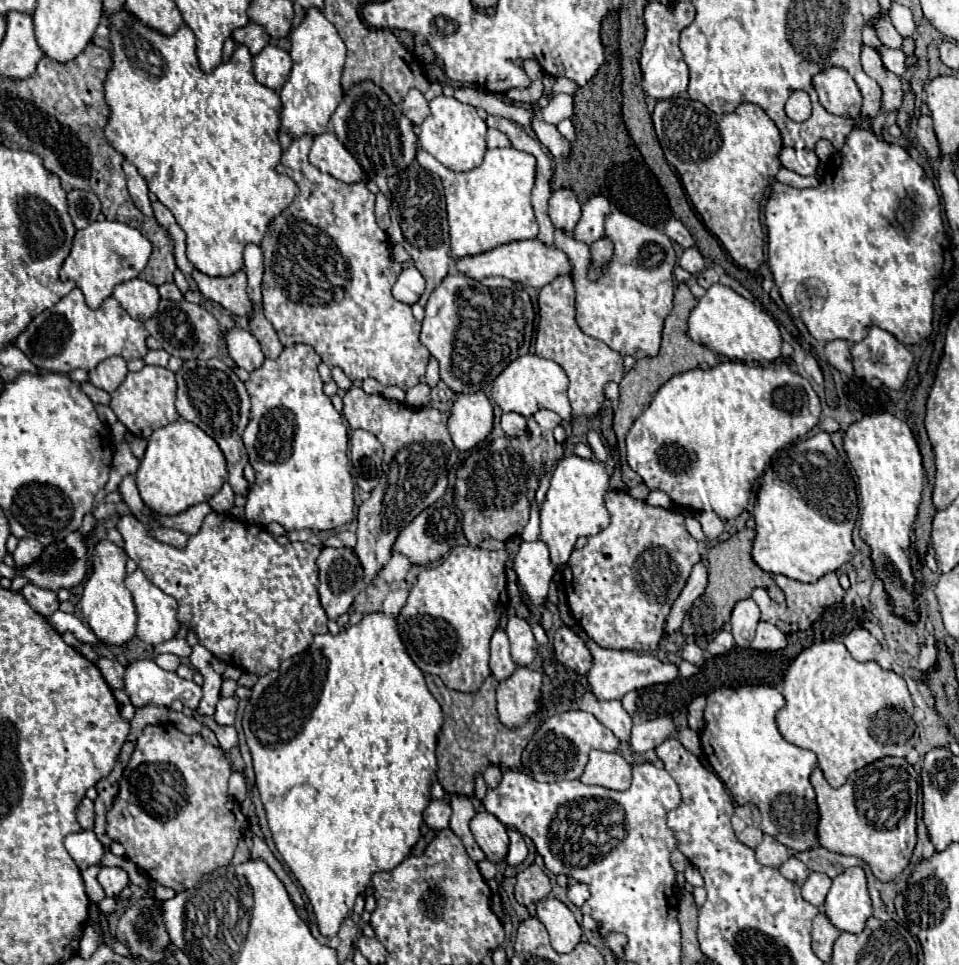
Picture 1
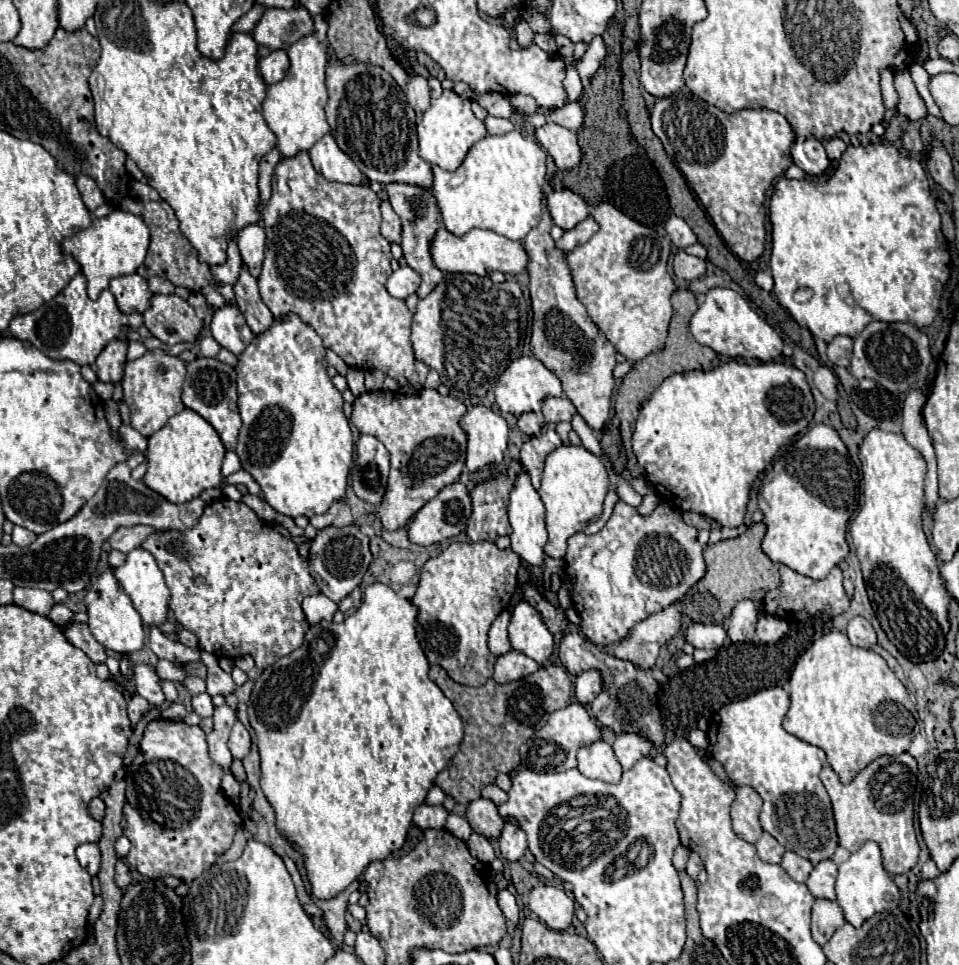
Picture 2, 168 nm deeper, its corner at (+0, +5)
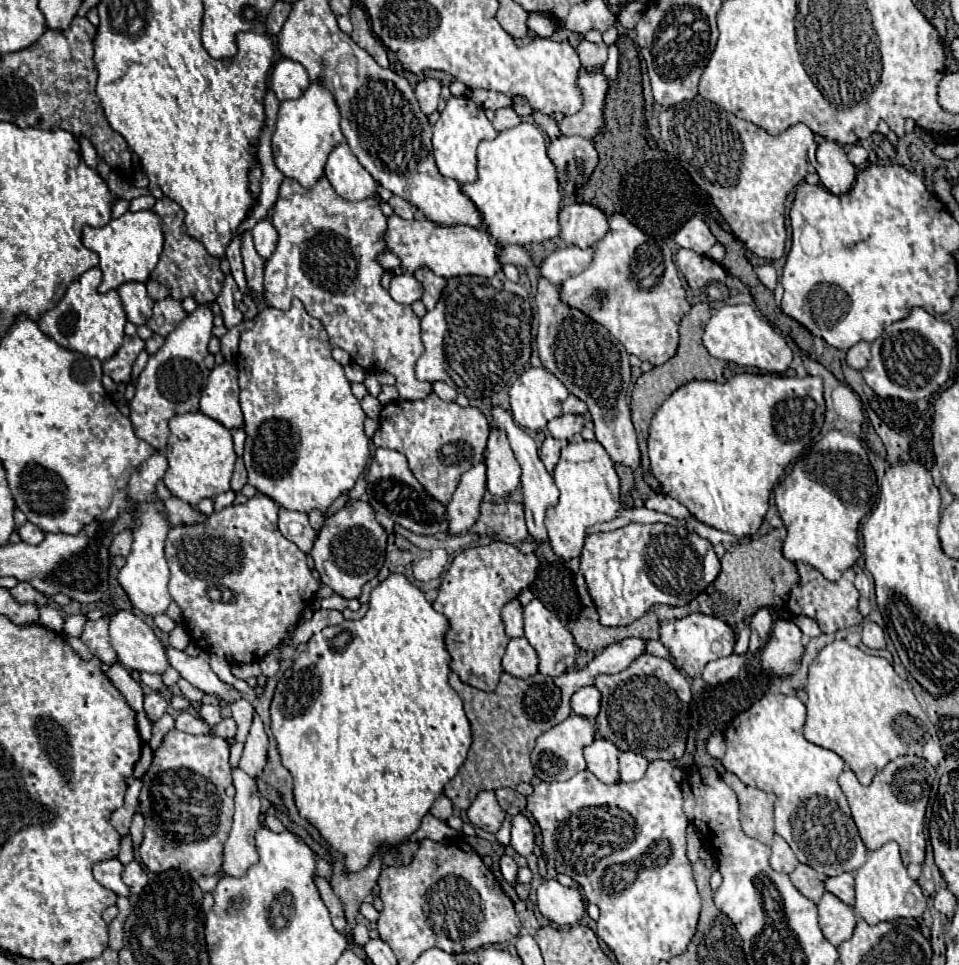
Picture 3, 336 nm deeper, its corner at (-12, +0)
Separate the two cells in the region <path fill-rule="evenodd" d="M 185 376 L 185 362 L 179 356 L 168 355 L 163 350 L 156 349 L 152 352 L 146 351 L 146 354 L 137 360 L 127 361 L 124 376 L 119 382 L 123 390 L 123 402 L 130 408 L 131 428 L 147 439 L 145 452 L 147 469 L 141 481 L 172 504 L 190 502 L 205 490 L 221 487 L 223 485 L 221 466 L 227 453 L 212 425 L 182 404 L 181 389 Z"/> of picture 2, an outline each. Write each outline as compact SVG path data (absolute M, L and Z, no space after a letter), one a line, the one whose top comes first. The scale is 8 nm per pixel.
M163 350L146 351L144 356L134 361L127 361L122 377L121 390L123 402L130 408L131 428L142 436L152 436L163 428L172 416L184 410L181 389L185 381L186 366L179 356L165 354Z
M184 407L163 428L148 437L145 452L147 469L141 481L172 504L190 502L205 490L223 485L221 466L226 453L212 425L193 410Z

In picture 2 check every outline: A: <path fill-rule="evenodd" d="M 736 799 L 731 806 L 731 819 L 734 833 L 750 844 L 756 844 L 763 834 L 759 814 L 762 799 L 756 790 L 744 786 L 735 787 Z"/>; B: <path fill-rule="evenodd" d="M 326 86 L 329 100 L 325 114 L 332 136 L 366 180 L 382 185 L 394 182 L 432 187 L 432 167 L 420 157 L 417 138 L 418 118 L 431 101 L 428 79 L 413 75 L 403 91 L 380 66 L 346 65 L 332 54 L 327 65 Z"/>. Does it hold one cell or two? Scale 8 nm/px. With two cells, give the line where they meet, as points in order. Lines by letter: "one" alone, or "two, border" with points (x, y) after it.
A: one
B: two, border (405, 91), (406, 101), (418, 117)

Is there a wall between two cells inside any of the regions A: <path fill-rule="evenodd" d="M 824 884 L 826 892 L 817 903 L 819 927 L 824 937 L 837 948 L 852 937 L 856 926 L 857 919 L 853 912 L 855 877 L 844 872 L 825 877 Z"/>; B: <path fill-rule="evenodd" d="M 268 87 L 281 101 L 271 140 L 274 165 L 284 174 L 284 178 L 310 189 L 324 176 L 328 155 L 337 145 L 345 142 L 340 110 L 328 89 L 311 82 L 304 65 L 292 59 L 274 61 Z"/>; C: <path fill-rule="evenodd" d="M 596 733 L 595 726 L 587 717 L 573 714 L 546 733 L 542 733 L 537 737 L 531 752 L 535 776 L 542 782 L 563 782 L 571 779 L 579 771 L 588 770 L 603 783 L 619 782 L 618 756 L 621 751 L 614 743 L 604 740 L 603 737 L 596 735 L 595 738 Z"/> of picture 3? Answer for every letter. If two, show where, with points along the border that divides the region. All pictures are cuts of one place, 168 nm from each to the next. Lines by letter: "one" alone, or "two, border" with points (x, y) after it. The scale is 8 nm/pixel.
A: two, border (826, 891), (828, 890), (835, 894), (846, 904), (852, 906)
B: two, border (311, 82), (299, 96), (281, 102)
C: two, border (595, 738), (582, 750), (584, 765), (587, 769)

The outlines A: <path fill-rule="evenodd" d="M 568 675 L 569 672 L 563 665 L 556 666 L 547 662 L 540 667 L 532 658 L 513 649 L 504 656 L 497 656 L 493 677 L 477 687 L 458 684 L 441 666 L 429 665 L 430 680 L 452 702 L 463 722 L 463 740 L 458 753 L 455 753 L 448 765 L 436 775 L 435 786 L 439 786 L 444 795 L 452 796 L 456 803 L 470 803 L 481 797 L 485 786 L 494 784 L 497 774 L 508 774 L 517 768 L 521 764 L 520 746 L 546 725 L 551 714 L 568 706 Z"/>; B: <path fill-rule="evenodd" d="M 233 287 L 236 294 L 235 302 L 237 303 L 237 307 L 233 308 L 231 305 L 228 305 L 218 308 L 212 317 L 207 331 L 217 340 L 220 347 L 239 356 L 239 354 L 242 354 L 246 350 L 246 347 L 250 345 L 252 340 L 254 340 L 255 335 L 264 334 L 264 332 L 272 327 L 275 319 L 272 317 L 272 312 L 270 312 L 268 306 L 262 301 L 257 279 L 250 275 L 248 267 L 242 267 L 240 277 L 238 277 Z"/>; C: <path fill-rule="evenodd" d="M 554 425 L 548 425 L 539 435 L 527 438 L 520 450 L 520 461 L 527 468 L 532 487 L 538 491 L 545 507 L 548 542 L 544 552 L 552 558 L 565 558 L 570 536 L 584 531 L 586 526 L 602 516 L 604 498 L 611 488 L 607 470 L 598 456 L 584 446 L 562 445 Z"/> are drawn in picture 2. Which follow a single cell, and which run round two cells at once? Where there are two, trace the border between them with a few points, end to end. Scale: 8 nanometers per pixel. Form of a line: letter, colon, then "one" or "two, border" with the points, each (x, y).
A: two, border (541, 667), (526, 677), (508, 683), (500, 684), (493, 677)
B: two, border (237, 307), (245, 321), (254, 335)
C: two, border (561, 444), (544, 461), (538, 491)

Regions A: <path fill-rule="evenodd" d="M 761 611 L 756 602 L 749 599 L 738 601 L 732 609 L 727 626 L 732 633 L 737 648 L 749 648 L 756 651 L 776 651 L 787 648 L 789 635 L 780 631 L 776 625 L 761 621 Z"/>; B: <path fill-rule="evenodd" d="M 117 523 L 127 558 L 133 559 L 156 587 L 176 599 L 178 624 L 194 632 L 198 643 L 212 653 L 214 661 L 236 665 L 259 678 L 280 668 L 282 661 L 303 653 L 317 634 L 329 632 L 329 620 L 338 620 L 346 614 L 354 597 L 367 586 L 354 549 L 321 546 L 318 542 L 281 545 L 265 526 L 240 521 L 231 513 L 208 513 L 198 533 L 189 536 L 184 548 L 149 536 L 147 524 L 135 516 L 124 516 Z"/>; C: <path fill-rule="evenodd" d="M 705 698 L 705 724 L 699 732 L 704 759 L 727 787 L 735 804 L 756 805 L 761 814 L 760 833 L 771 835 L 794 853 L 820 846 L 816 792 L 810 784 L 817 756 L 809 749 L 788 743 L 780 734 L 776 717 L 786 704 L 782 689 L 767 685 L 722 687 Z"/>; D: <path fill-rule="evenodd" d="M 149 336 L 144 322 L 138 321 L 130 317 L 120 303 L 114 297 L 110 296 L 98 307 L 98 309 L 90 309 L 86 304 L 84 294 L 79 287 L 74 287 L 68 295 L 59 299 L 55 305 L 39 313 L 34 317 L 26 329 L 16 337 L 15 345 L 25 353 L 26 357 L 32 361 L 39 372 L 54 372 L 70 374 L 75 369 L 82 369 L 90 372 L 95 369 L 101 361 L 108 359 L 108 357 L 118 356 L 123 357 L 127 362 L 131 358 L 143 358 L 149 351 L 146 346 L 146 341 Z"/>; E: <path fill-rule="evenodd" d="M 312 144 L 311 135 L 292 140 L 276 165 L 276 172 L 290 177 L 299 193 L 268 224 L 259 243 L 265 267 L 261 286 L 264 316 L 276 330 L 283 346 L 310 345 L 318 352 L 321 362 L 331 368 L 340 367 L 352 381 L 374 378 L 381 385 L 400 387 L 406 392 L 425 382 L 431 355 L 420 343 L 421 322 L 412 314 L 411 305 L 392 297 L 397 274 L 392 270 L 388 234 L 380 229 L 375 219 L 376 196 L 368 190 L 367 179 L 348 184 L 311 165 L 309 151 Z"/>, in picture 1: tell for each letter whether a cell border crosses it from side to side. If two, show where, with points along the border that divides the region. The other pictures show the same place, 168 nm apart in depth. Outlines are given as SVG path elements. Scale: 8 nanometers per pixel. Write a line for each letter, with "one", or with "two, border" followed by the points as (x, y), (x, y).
A: two, border (760, 619), (756, 625), (750, 646)
B: two, border (322, 546), (315, 559), (318, 569), (316, 587), (319, 602), (328, 620)
C: one
D: one
E: one

